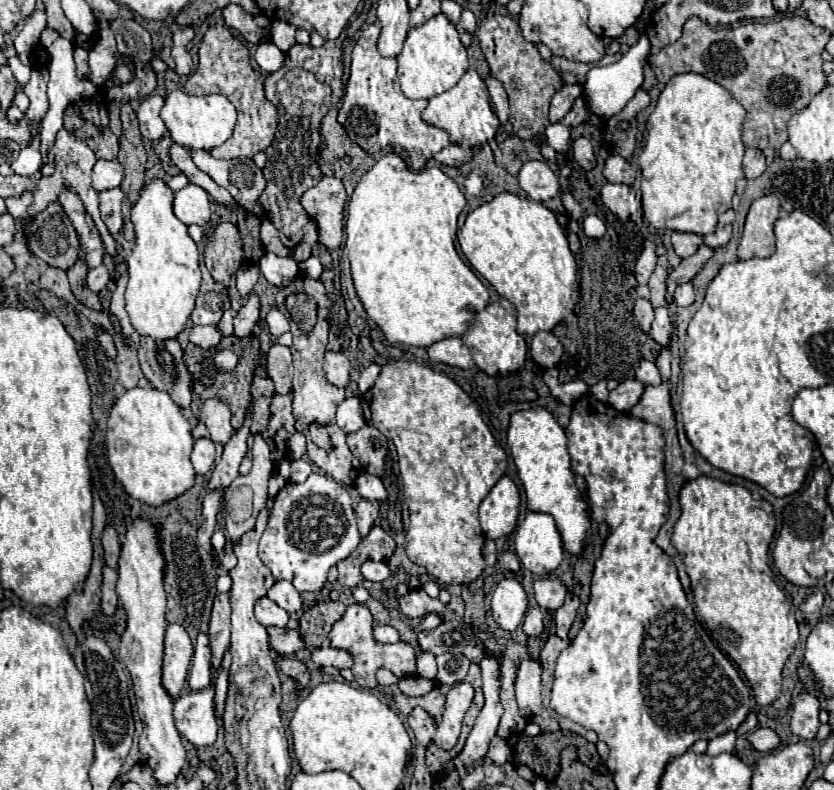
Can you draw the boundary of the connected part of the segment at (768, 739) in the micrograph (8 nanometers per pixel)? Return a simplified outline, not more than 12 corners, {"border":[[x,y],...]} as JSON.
{"border":[[755,729],[749,743],[769,753],[779,745],[773,729]]}

